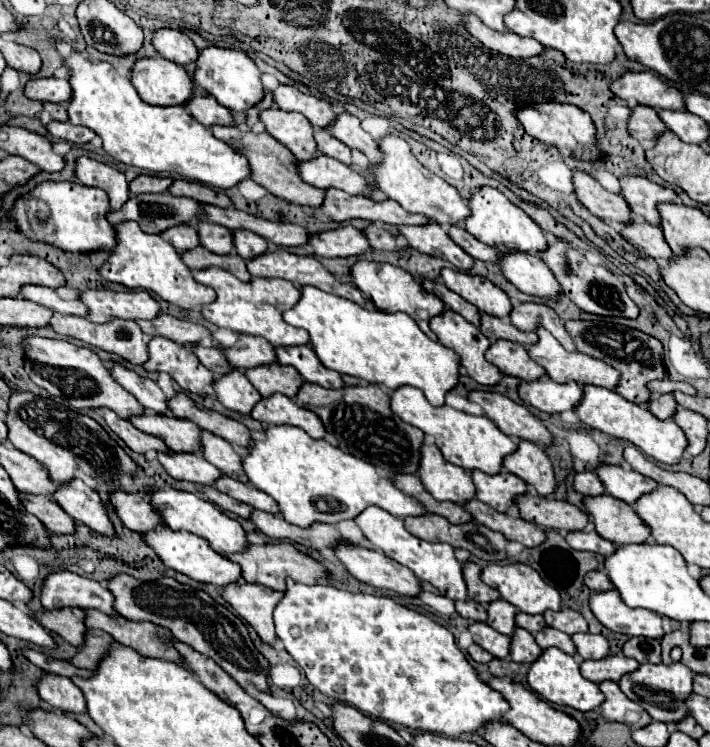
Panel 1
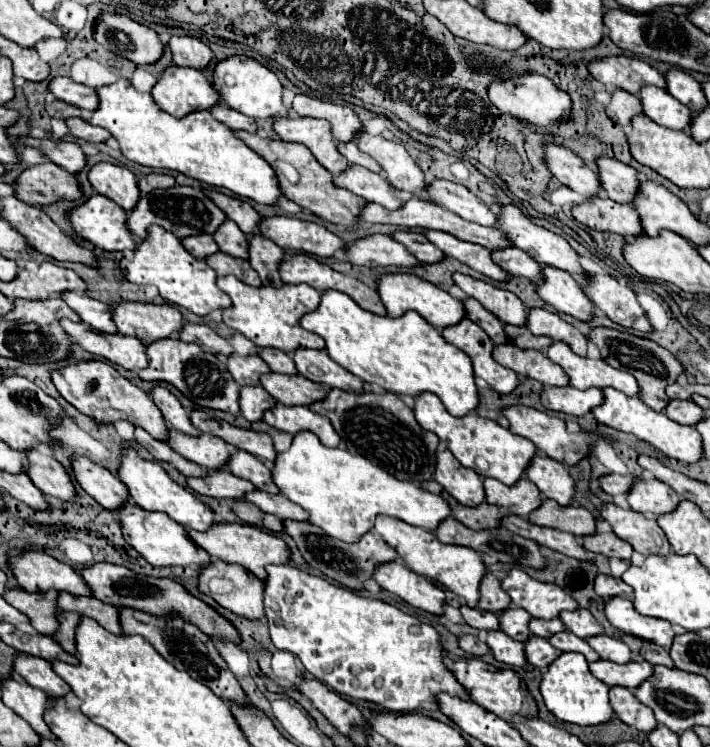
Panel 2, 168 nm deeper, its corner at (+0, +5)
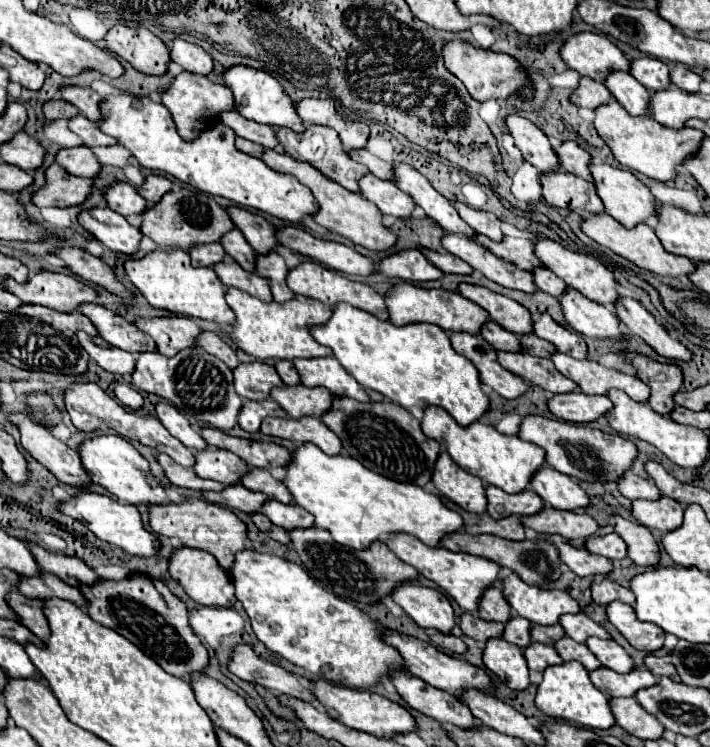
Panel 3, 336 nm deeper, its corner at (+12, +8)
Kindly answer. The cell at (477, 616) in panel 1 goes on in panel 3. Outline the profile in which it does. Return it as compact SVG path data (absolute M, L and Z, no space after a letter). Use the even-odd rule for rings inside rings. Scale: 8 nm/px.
M464 612L460 616L460 630L466 636L470 636L470 638L482 642L482 644L486 644L490 638L502 638L504 624L488 624L486 620L474 618L470 612Z

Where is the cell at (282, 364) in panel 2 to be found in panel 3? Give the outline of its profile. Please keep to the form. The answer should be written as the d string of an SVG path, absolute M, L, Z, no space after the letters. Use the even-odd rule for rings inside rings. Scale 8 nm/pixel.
M280 360L280 362L276 362L274 366L276 366L280 378L284 380L284 384L288 384L288 386L298 386L298 384L300 384L300 376L298 376L294 364L288 364L286 360Z

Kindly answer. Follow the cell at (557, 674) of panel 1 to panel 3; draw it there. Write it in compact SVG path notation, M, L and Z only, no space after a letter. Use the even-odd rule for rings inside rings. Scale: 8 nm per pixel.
M564 662L560 666L552 666L544 670L544 680L538 686L536 704L542 712L556 720L568 720L578 726L608 730L616 724L614 714L610 710L610 700L602 694L588 676L588 670L580 662Z

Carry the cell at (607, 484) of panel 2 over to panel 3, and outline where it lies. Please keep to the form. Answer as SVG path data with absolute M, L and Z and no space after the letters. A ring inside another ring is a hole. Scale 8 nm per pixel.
M630 470L626 472L624 480L618 482L618 490L620 490L626 498L630 498L630 500L636 500L636 498L660 500L660 498L662 498L662 494L660 494L660 490L656 488L656 484L650 484L648 480L634 476Z

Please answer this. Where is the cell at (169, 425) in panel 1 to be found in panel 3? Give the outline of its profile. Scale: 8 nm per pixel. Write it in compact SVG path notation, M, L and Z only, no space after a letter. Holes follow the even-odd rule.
M206 448L204 452L196 452L194 472L200 478L216 480L222 482L224 486L230 486L230 484L240 484L242 476L250 472L250 466L228 450Z

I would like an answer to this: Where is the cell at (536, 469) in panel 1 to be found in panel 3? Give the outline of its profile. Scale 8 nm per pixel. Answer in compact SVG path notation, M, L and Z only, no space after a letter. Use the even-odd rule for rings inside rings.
M544 466L532 478L534 492L552 508L556 510L584 510L590 504L588 494L578 486L576 480L564 476L548 466Z

